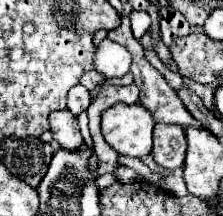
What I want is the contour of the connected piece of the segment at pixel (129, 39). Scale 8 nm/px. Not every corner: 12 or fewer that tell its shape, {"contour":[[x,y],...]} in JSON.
{"contour":[[130,19],[110,33],[132,55],[140,103],[156,123],[204,129],[166,79],[144,59]]}

